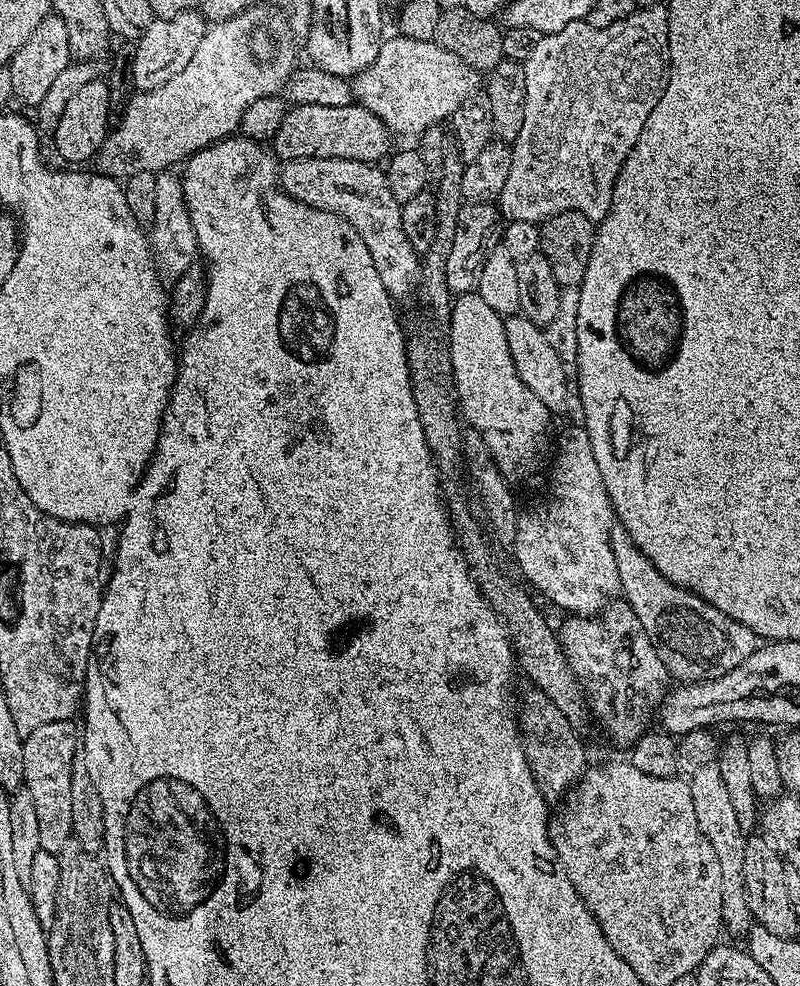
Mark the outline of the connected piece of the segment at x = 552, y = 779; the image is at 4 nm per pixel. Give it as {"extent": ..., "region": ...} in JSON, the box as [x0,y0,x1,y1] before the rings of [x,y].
{"extent":[518,690,588,801],"region":[[[532,690],[529,693],[524,700],[524,708],[522,704],[518,712],[524,753],[545,801],[563,801],[579,785],[581,778],[588,771],[588,752],[580,741],[581,733],[574,726],[570,726],[570,722],[566,722],[566,714],[562,714],[562,710],[558,710],[558,706],[554,706],[550,698],[546,698],[541,692]]]}

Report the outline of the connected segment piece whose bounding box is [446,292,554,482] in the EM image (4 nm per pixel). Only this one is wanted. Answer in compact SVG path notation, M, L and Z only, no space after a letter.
M476 292L457 295L447 321L446 352L449 357L452 355L450 380L467 427L482 434L482 442L490 446L490 454L494 462L498 462L498 470L502 470L505 480L515 482L536 476L543 468L545 471L554 444L554 436L548 433L554 416L542 398L534 395L534 390L518 378L514 358L510 358L510 346L506 346L505 317L500 314L497 309L486 306Z

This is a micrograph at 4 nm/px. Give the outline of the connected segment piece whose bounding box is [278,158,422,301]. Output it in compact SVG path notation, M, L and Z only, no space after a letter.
M298 158L283 165L278 179L282 191L290 198L323 212L338 214L350 222L350 226L358 230L358 238L366 242L382 286L386 286L389 296L400 301L419 289L422 256L410 246L410 238L406 238L406 230L402 230L402 205L390 192L384 174L383 167L350 158Z

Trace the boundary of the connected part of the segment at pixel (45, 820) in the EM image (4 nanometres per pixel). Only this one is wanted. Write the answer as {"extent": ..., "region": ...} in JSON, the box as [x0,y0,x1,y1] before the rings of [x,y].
{"extent":[23,720,78,853],"region":[[[72,720],[46,722],[38,730],[23,737],[25,752],[25,776],[23,787],[28,789],[38,814],[41,849],[61,853],[72,840],[70,820],[70,774],[78,758],[78,728]]]}

